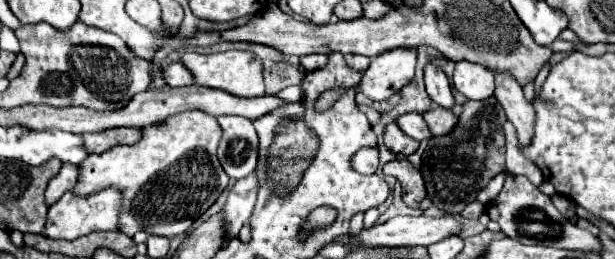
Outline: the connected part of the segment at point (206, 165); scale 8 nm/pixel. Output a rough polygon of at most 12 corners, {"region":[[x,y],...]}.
{"region":[[174,115],[80,163],[122,233],[172,239],[228,185],[216,117]]}

